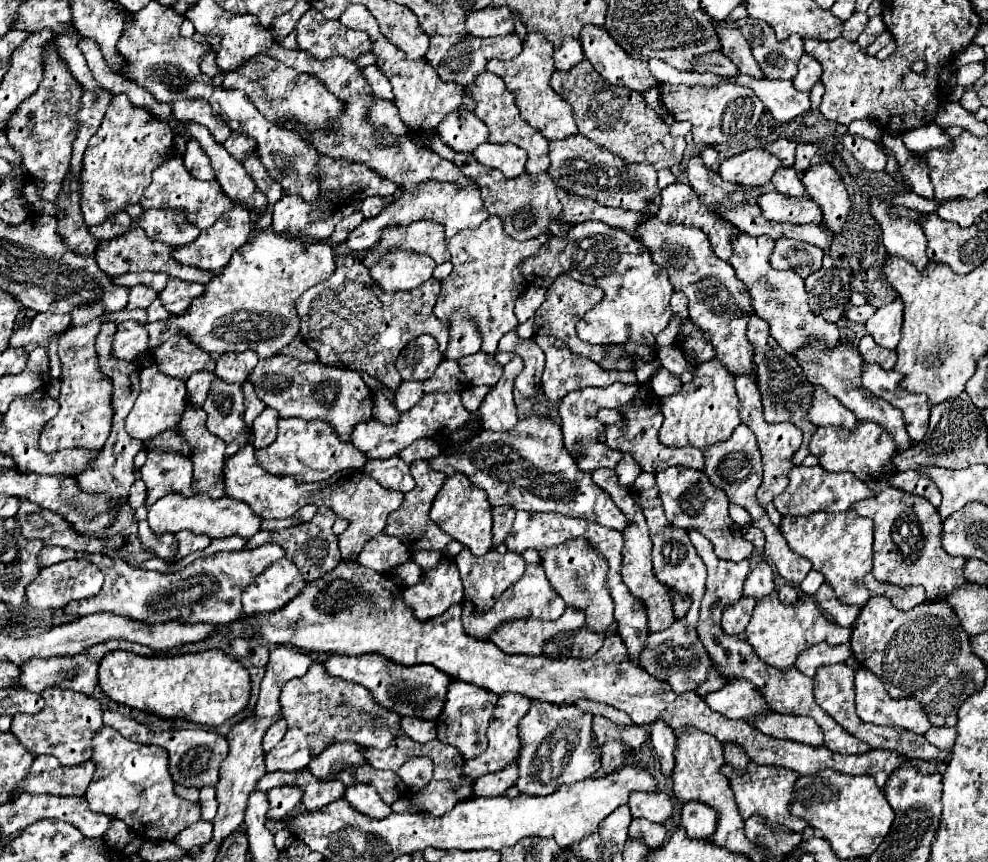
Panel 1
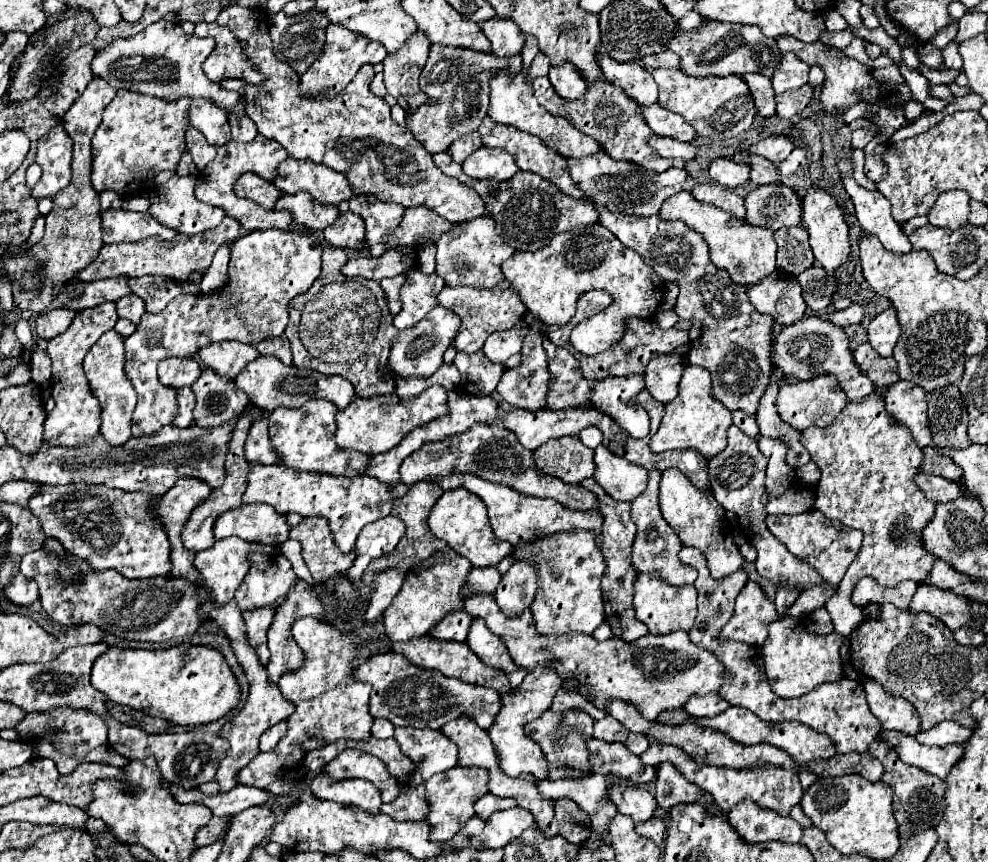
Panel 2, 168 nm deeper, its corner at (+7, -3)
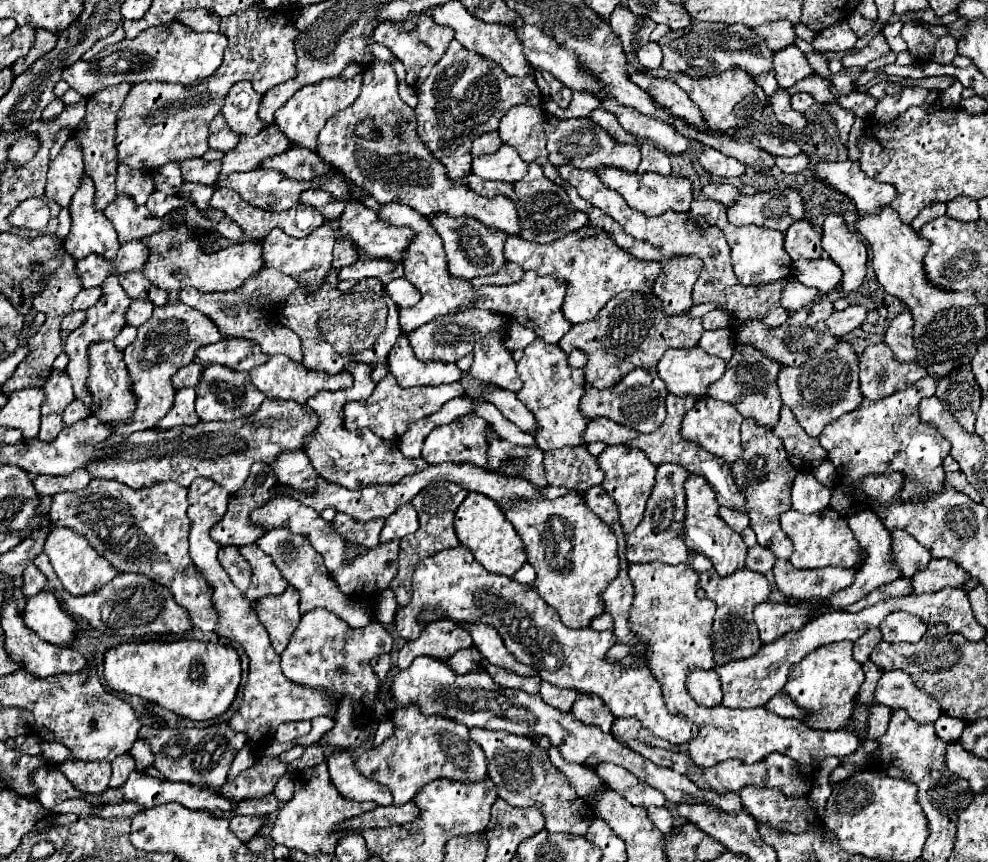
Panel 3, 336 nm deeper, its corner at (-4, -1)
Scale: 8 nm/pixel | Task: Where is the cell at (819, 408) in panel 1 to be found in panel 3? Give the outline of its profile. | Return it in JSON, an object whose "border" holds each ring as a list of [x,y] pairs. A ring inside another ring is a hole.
{"border":[[[842,341],[836,349],[810,359],[800,367],[782,367],[778,387],[782,403],[792,409],[798,423],[810,437],[818,437],[824,425],[862,403],[862,391],[858,385],[858,357],[848,341]]]}

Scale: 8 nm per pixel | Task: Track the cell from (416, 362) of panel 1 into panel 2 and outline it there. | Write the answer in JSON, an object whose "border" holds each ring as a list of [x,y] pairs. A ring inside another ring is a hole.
{"border":[[[435,307],[427,313],[423,321],[419,321],[415,327],[409,327],[405,331],[399,331],[391,345],[389,365],[399,377],[429,377],[443,365],[443,353],[451,345],[453,337],[457,335],[457,329],[461,329],[461,319],[457,313],[445,307]]]}

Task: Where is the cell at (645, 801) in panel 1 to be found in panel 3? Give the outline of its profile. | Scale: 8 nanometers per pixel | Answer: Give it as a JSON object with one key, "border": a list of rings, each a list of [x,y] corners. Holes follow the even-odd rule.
{"border":[[[600,763],[594,771],[602,775],[602,779],[608,783],[608,787],[612,791],[620,793],[632,805],[638,805],[638,807],[650,807],[650,805],[664,807],[664,803],[666,803],[666,799],[660,791],[656,791],[648,783],[640,781],[630,771],[626,771],[624,767],[618,767],[618,765],[612,765],[612,763]]]}

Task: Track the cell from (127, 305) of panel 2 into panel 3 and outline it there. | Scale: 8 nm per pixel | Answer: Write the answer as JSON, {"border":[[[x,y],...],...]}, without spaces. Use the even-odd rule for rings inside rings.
{"border":[[[134,299],[128,307],[126,323],[132,325],[132,327],[144,325],[152,317],[152,309],[154,309],[154,305],[148,299]]]}

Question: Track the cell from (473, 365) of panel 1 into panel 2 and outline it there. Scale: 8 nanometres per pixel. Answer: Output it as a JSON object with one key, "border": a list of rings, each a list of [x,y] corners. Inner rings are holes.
{"border":[[[477,351],[473,355],[469,353],[457,353],[455,357],[455,367],[461,373],[461,389],[471,393],[471,395],[491,395],[503,375],[503,365],[501,363],[491,363],[483,351]]]}

